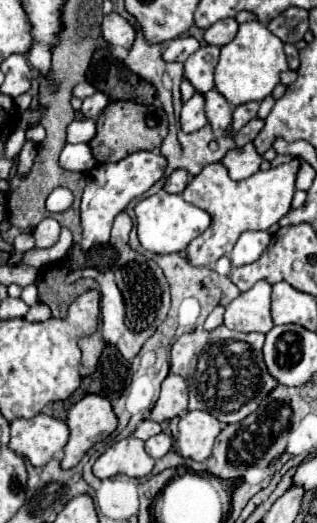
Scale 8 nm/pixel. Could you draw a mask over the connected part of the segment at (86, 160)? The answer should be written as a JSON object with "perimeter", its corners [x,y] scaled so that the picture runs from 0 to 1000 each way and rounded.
{"perimeter":[[[211,275],[186,298],[186,314],[205,325],[230,329],[281,329],[306,310],[274,275]]]}

